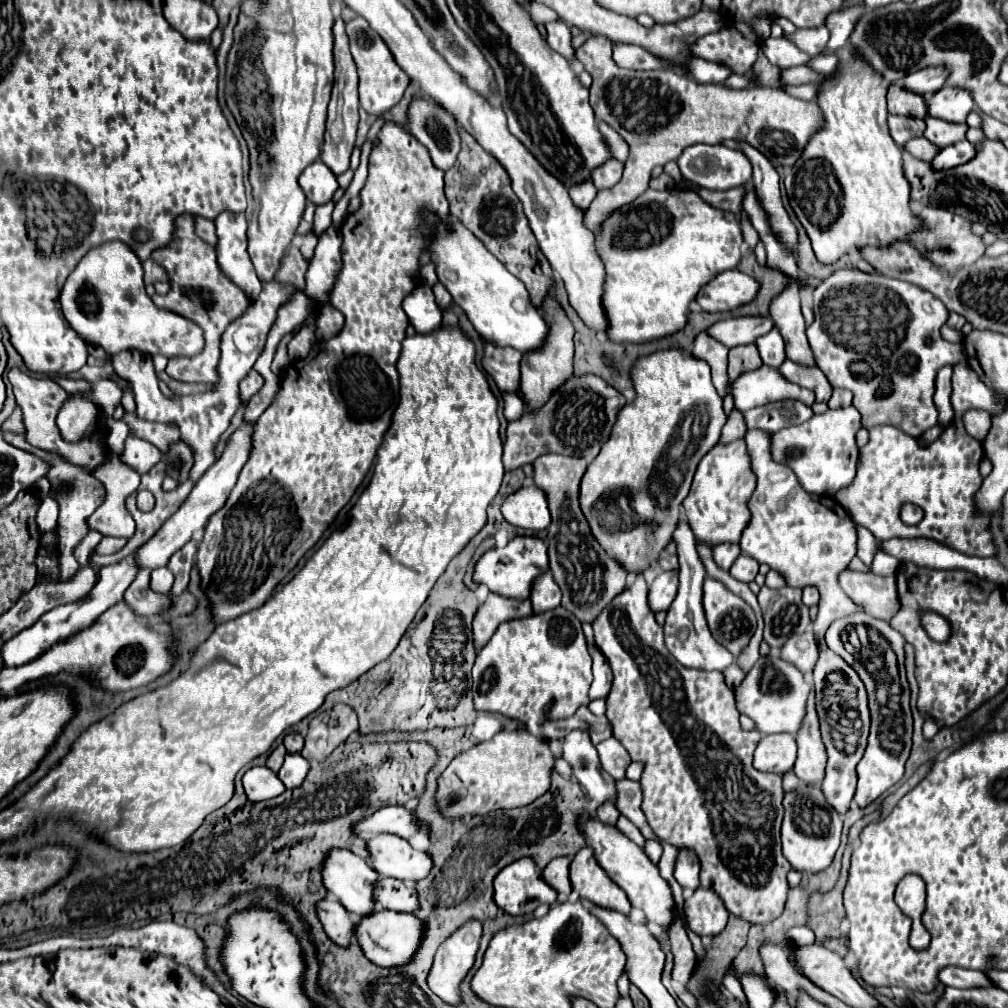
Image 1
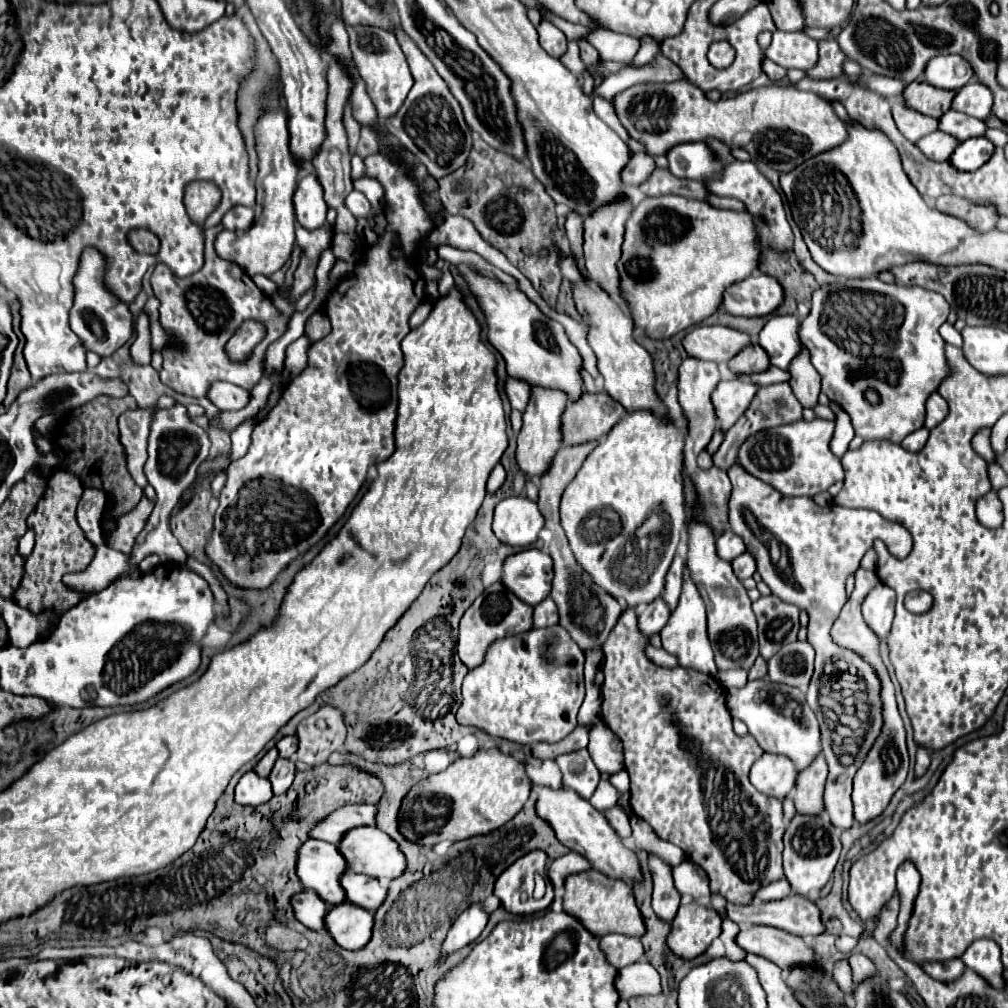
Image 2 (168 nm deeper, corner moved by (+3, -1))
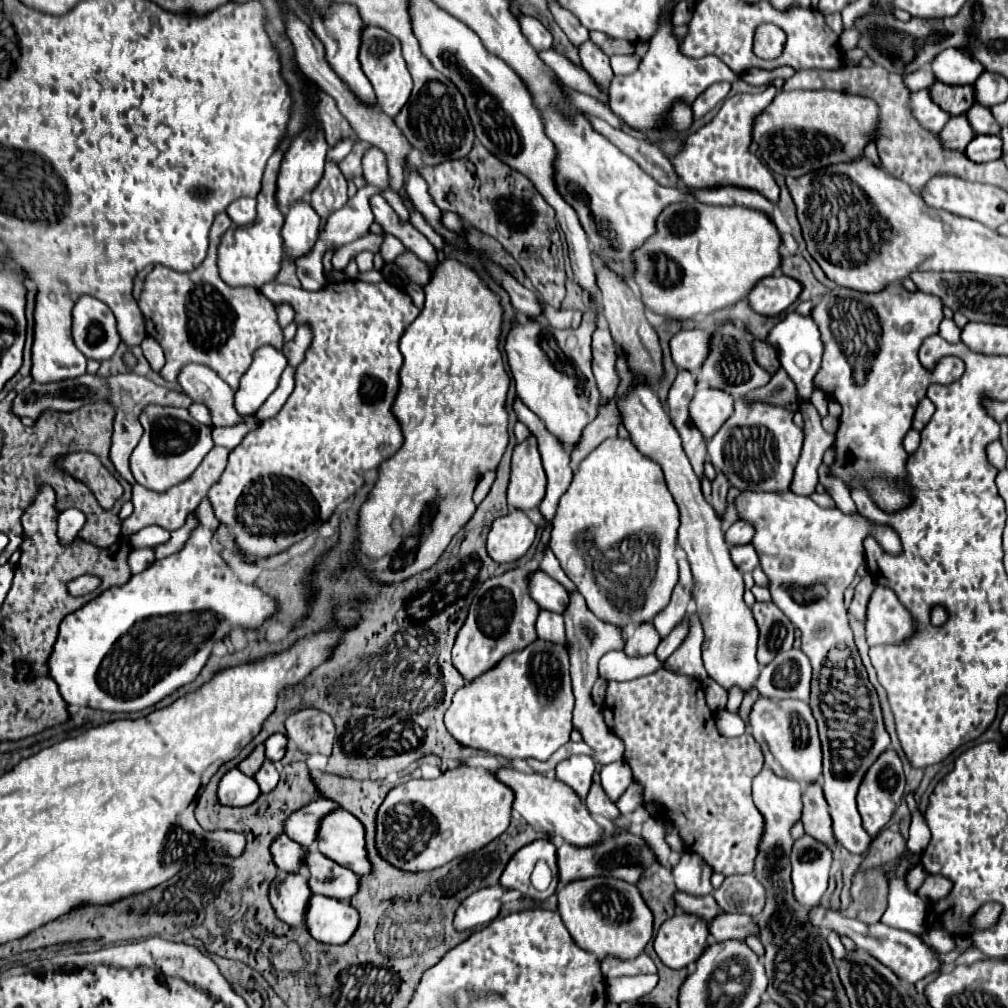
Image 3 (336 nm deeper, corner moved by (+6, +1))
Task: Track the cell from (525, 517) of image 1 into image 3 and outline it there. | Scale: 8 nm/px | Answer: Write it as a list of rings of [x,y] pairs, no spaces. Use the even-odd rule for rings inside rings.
[[[512,510],[492,522],[488,534],[488,554],[496,562],[514,562],[522,558],[536,538],[536,524],[522,512]]]

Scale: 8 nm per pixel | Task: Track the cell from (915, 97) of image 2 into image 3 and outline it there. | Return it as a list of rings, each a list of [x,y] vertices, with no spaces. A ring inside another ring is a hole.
[[[934,82],[934,86],[930,86],[930,98],[950,116],[958,116],[974,104],[974,86],[948,86]]]

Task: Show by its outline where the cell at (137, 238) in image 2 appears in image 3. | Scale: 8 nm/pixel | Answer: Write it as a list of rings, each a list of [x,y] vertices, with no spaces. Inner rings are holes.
[[[224,212],[214,218],[210,230],[210,250],[198,270],[174,272],[166,266],[154,266],[154,270],[146,276],[138,306],[146,318],[148,336],[156,338],[164,348],[166,364],[160,370],[160,376],[166,382],[178,382],[178,370],[194,362],[212,368],[236,390],[258,346],[272,344],[282,348],[284,344],[274,304],[264,298],[258,288],[230,288],[218,276],[216,248],[230,224],[232,222]]]

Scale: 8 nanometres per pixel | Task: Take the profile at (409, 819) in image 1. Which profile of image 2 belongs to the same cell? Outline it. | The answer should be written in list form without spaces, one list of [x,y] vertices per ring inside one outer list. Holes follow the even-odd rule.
[[[347,804],[345,808],[339,808],[335,812],[331,812],[329,816],[325,816],[323,820],[319,820],[311,828],[309,836],[315,838],[315,840],[339,844],[341,842],[341,836],[349,828],[357,828],[361,824],[375,826],[373,824],[373,816],[375,814],[377,814],[375,806],[369,806],[369,804]]]

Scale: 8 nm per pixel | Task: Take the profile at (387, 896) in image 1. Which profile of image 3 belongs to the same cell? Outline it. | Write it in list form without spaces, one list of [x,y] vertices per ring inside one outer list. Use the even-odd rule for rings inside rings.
[[[318,850],[308,852],[304,858],[304,864],[310,870],[308,884],[314,894],[322,894],[322,896],[330,896],[340,902],[346,902],[358,892],[360,876],[336,864],[334,860],[326,858]]]

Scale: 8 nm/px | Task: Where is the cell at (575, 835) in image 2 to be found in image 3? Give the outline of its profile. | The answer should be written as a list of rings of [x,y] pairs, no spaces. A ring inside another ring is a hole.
[[[512,768],[496,770],[496,776],[500,782],[514,790],[514,810],[518,810],[534,830],[546,832],[548,836],[558,834],[572,846],[596,846],[598,842],[602,842],[604,830],[590,816],[582,798],[578,798],[578,794],[574,794],[574,790],[570,790],[564,782],[546,778],[542,774],[522,774]]]

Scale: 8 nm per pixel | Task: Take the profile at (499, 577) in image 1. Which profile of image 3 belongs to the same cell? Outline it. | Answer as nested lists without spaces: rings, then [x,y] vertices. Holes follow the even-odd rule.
[[[540,568],[528,576],[528,592],[540,608],[550,612],[560,614],[568,604],[568,590]]]

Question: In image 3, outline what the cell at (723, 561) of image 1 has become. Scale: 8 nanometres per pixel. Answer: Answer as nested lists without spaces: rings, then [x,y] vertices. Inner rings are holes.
[[[738,520],[734,522],[728,530],[726,530],[726,542],[730,546],[738,546],[738,544],[748,544],[754,536],[754,528],[752,524],[744,522],[744,520]]]

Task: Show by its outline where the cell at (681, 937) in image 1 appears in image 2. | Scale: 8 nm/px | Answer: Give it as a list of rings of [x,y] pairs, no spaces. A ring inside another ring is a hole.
[[[649,854],[649,872],[653,878],[653,910],[659,918],[671,922],[679,908],[679,892],[673,886],[671,864],[663,862],[659,856]]]

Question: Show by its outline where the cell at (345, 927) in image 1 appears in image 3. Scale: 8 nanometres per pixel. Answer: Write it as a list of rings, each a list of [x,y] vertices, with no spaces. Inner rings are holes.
[[[306,868],[298,874],[278,874],[270,884],[270,902],[280,920],[290,926],[302,926],[312,890],[306,886]]]

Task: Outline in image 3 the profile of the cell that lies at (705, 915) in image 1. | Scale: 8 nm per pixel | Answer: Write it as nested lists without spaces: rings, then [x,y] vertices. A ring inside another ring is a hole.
[[[678,912],[668,918],[656,938],[654,950],[668,968],[684,968],[696,962],[708,946],[708,922],[696,914]]]

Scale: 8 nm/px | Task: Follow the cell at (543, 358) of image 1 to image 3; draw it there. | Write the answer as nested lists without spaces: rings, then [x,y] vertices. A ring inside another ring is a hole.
[[[530,434],[524,442],[516,444],[512,454],[508,506],[530,512],[538,508],[546,492],[546,474],[538,454],[538,442]]]

